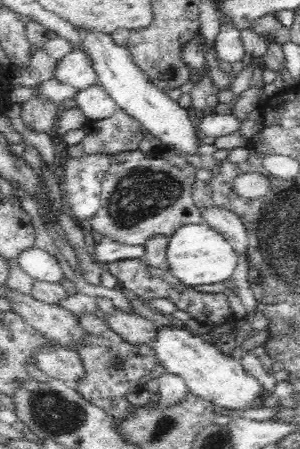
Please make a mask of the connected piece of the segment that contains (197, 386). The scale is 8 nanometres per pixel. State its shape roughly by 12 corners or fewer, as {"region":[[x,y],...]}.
{"region":[[181,323],[149,347],[167,374],[217,409],[262,406],[262,386]]}

